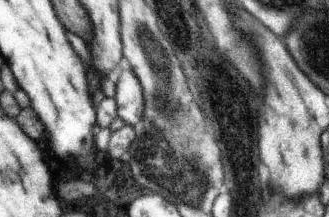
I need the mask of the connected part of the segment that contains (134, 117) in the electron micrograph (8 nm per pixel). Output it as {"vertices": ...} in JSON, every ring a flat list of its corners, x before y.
{"vertices":[[127,68,122,70,114,84,116,113,125,125,137,124,144,116,144,95,136,73]]}

